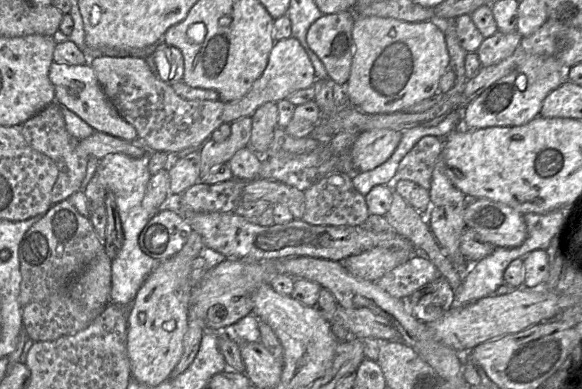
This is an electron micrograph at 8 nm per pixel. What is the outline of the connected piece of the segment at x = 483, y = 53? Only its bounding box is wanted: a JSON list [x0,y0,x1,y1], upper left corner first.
[476,31,522,66]

